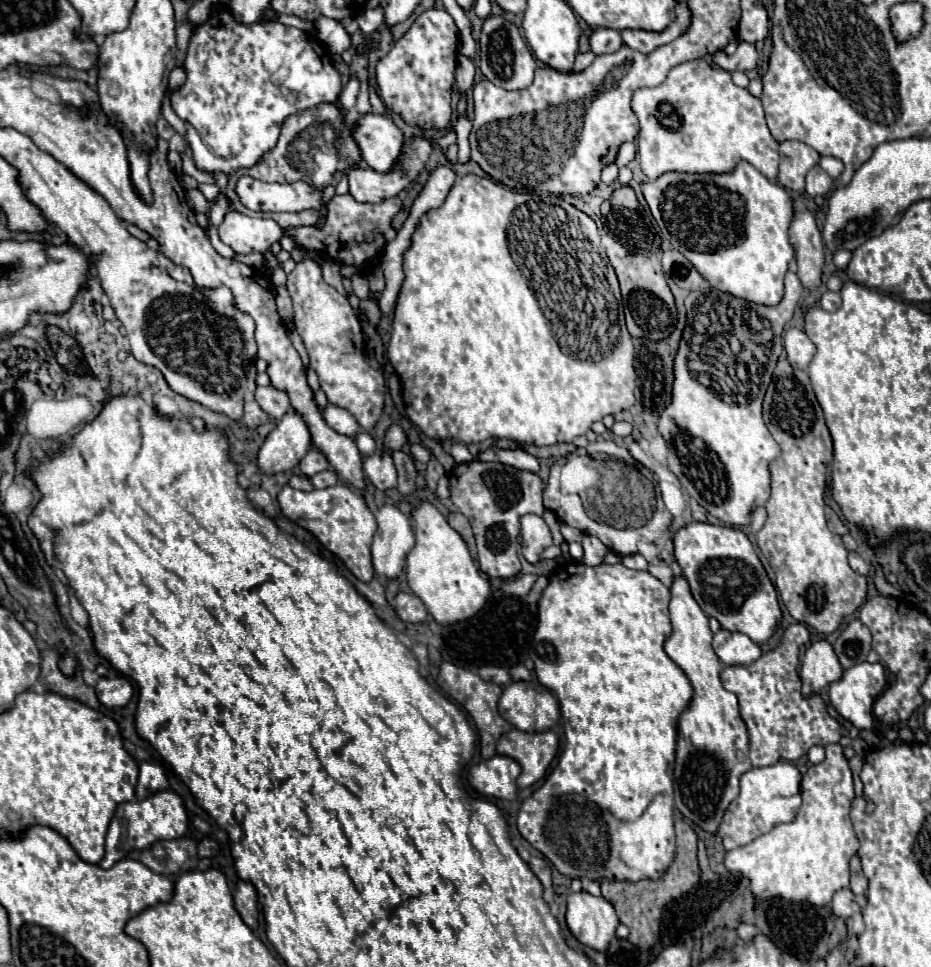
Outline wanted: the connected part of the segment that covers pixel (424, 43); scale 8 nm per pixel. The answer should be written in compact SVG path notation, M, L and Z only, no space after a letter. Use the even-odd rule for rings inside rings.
M444 9L424 11L376 65L376 83L382 101L418 127L442 129L450 121L450 87L454 81L458 29Z

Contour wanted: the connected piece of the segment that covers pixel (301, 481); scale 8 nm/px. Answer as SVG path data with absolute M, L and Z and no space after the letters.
M293 475L289 480L289 484L295 489L305 492L309 492L314 489L310 479L303 475Z

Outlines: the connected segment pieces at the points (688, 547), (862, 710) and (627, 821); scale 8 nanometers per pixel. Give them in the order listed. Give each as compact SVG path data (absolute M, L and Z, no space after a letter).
M700 521L688 523L674 535L674 555L694 599L706 615L718 619L722 629L744 633L754 643L764 643L772 637L782 619L778 595L752 543L740 529Z
M856 663L844 671L842 679L830 683L830 703L856 729L872 729L872 707L884 685L886 671L880 663Z
M566 561L556 567L556 571L550 575L548 587L544 589L544 595L538 603L538 631L532 637L530 643L530 659L534 661L534 671L538 681L552 691L562 709L562 721L564 721L564 735L566 735L566 747L558 759L558 765L552 769L552 773L546 777L544 785L540 785L532 797L528 797L518 813L518 829L522 837L538 849L544 857L548 857L554 867L568 877L590 877L590 879L626 879L626 881L640 881L640 879L658 879L672 863L674 859L674 793L672 793L672 777L674 777L674 747L676 747L676 719L678 715L688 707L692 699L692 685L684 671L664 653L664 641L672 633L670 619L668 619L668 601L670 591L666 585L662 585L656 577L652 577L648 571L634 571L624 567L622 563L616 565L598 565L590 567L578 561Z

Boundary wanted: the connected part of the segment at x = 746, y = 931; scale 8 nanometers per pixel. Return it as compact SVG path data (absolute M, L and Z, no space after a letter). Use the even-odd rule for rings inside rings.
M740 921L738 923L738 927L736 927L736 933L738 933L738 937L742 939L742 941L750 941L756 933L758 933L758 929L754 927L754 925L750 925L750 923L744 923L744 921Z

